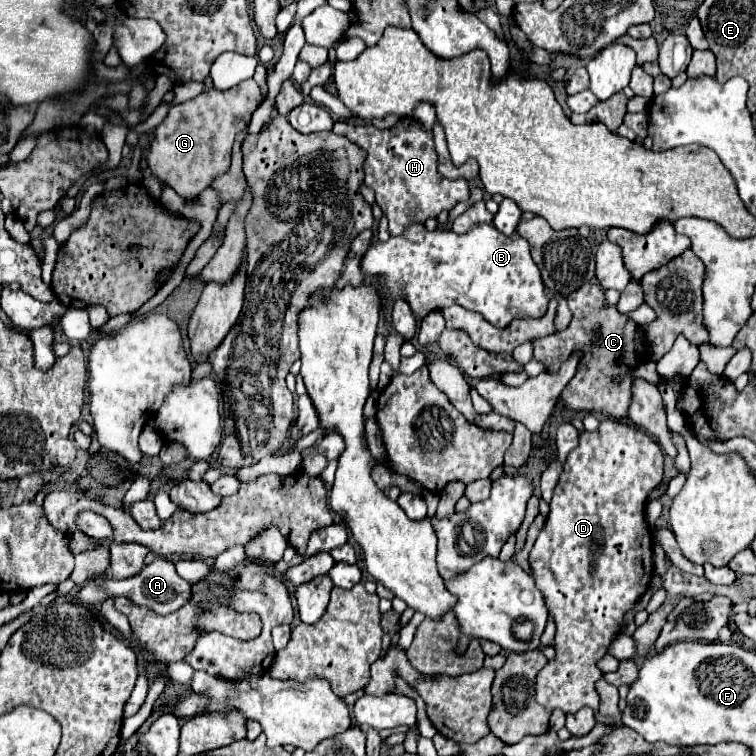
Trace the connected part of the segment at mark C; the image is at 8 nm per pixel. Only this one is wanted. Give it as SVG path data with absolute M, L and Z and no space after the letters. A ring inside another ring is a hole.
M583 284L579 290L567 296L567 302L573 314L571 324L563 332L553 332L551 336L531 340L535 352L533 358L543 362L547 366L547 372L557 372L561 362L565 362L573 352L581 350L583 356L577 366L577 374L561 392L565 408L575 412L591 412L623 422L633 400L635 376L629 374L639 364L647 362L647 344L643 340L641 328L629 318L629 314L621 314L617 306L607 306L605 294L597 284ZM615 376L619 376L619 380L615 380Z

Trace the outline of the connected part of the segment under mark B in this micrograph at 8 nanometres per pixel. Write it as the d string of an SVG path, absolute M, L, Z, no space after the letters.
M492 223L473 226L461 235L439 228L427 232L423 224L413 224L401 236L391 236L387 242L371 242L363 256L363 274L385 276L389 298L397 300L401 294L421 318L433 310L459 304L467 310L477 310L493 326L505 328L515 318L543 316L549 302L527 240L507 237Z

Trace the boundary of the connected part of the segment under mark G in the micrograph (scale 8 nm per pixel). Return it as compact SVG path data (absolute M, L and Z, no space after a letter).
M249 78L229 90L213 86L197 98L171 106L165 120L157 126L147 154L151 172L159 180L167 182L179 196L195 198L201 190L209 188L217 176L229 170L235 136L249 126L251 116L261 102L261 88L253 78Z

